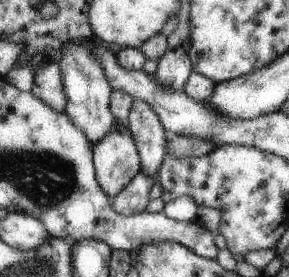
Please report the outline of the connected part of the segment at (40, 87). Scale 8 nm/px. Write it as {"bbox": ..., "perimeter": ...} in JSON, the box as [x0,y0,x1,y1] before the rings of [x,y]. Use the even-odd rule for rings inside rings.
{"bbox":[31,61,65,112],"perimeter":[[[45,61],[43,68],[34,68],[31,92],[55,112],[64,112],[65,93],[57,63]]]}

